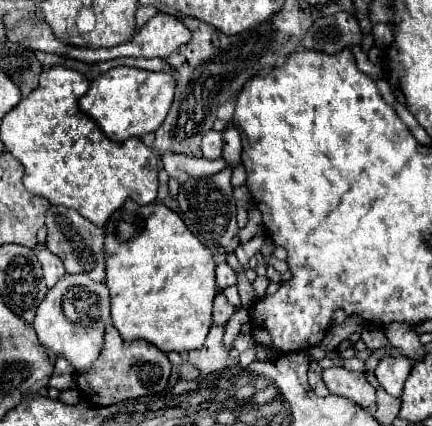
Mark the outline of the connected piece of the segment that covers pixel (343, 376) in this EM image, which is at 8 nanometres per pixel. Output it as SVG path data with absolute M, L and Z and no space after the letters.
M327 368L323 370L323 382L331 394L349 398L361 408L375 406L375 388L365 380L363 372L351 372L345 368Z

